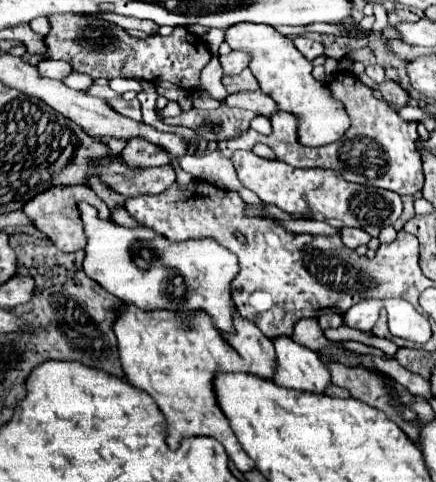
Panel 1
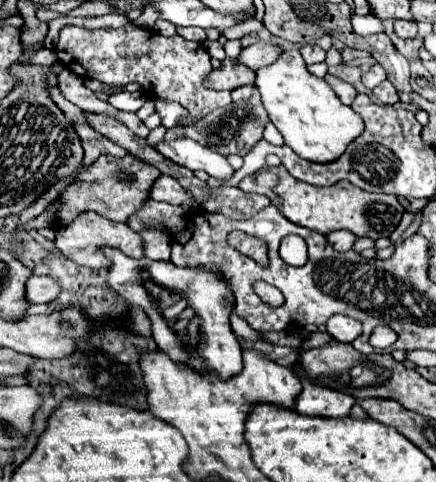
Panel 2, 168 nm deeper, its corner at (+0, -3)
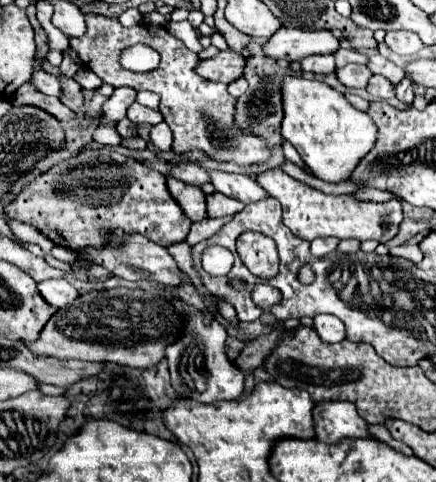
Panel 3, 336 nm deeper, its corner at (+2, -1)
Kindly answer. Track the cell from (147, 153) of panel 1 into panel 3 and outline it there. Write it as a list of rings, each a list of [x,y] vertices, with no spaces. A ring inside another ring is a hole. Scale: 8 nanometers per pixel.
[[[112,146],[86,148],[78,156],[54,164],[44,176],[26,184],[4,210],[10,218],[38,228],[38,232],[56,246],[74,252],[108,246],[116,228],[122,228],[126,234],[148,236],[162,246],[184,242],[192,222],[168,192],[166,178],[154,168],[146,168],[140,162],[126,164],[126,160],[130,158]],[[112,164],[126,164],[126,168],[116,168]]]

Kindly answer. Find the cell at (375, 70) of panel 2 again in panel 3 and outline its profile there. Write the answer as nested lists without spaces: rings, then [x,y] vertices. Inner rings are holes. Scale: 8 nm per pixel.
[[[348,64],[348,66],[340,68],[340,70],[336,70],[336,76],[346,88],[366,88],[372,72],[368,70],[368,66]]]

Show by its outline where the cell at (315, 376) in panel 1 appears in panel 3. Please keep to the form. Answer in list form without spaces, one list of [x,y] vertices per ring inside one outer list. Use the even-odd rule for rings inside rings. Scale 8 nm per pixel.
[[[324,402],[314,406],[316,438],[324,444],[338,444],[344,438],[372,438],[368,422],[350,402]]]

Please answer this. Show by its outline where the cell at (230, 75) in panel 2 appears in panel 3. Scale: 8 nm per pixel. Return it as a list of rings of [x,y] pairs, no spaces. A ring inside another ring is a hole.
[[[224,50],[224,52],[218,52],[210,60],[200,60],[196,66],[196,72],[210,82],[230,84],[242,78],[244,66],[246,66],[246,60],[242,56],[238,56],[232,50]]]

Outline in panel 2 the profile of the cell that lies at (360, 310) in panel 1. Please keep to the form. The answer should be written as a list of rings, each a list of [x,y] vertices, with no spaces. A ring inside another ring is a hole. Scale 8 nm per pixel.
[[[332,316],[328,322],[328,332],[338,340],[338,342],[352,342],[362,334],[362,324],[360,320],[348,318],[348,316]]]

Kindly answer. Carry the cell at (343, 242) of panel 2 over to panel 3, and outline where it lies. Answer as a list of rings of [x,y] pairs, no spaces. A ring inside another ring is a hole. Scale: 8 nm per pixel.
[[[316,238],[310,242],[310,252],[314,256],[324,256],[328,252],[334,252],[336,246],[338,246],[338,240],[334,240],[334,238]]]

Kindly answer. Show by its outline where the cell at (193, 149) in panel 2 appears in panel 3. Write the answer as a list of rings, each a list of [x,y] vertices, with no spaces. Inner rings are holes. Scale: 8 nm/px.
[[[208,172],[212,178],[212,184],[216,192],[222,192],[224,196],[236,198],[244,204],[260,202],[268,198],[268,192],[250,176],[242,174],[228,174],[228,172]]]

